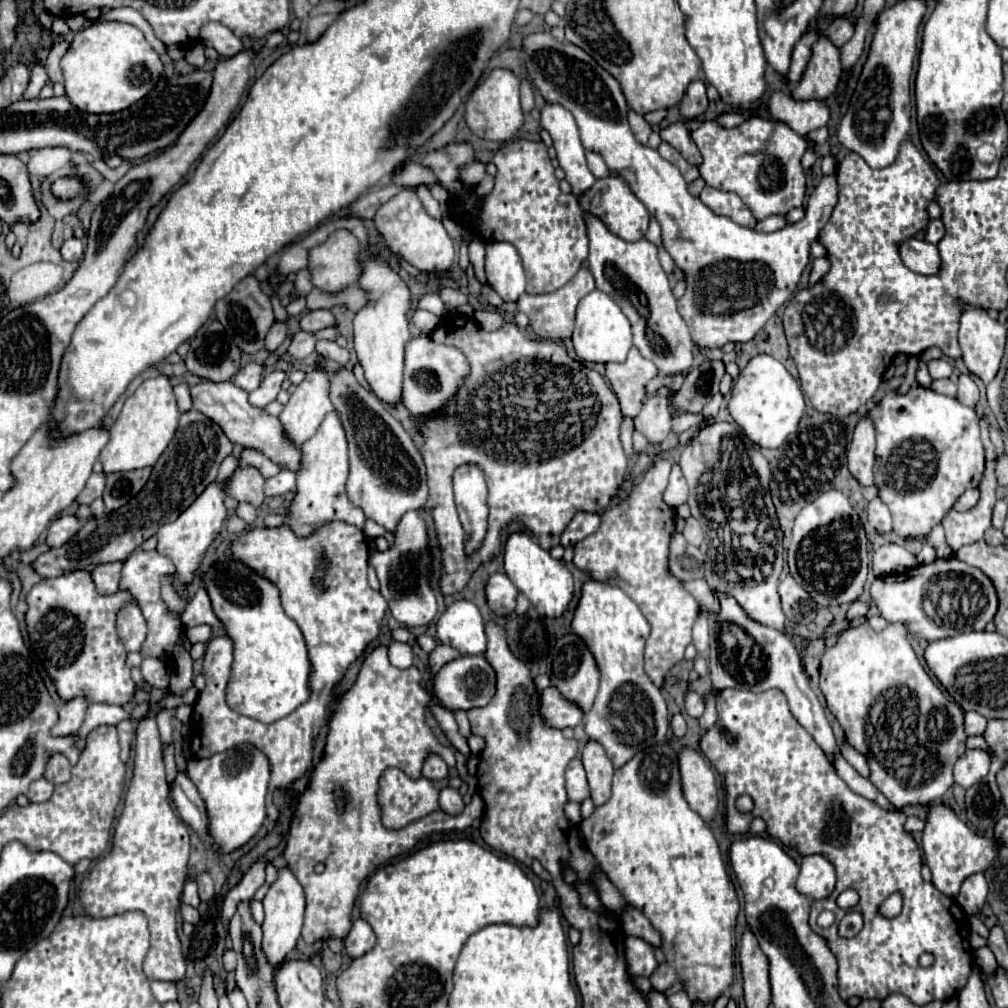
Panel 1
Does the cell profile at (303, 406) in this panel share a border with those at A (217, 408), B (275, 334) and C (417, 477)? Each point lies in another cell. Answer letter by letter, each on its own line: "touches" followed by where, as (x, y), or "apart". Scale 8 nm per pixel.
A: touches (286, 432)
B: apart
C: touches (330, 393)

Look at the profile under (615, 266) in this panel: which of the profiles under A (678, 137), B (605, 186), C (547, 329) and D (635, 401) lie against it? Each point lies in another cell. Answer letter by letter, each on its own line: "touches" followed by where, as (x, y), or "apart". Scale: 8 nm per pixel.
A: apart
B: touches (609, 228)
C: touches (592, 274)
D: touches (646, 358)

